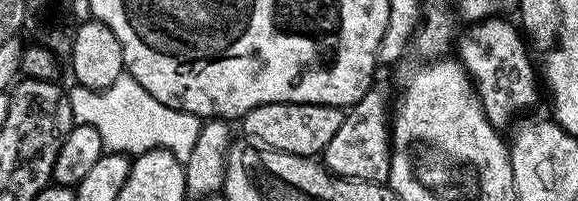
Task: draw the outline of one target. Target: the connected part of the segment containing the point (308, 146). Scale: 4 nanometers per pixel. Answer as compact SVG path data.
M272 103L259 105L259 109L251 109L251 113L242 115L239 126L245 130L246 140L270 151L317 157L324 152L327 141L339 133L339 125L343 125L344 120L345 111L340 107L314 103Z

